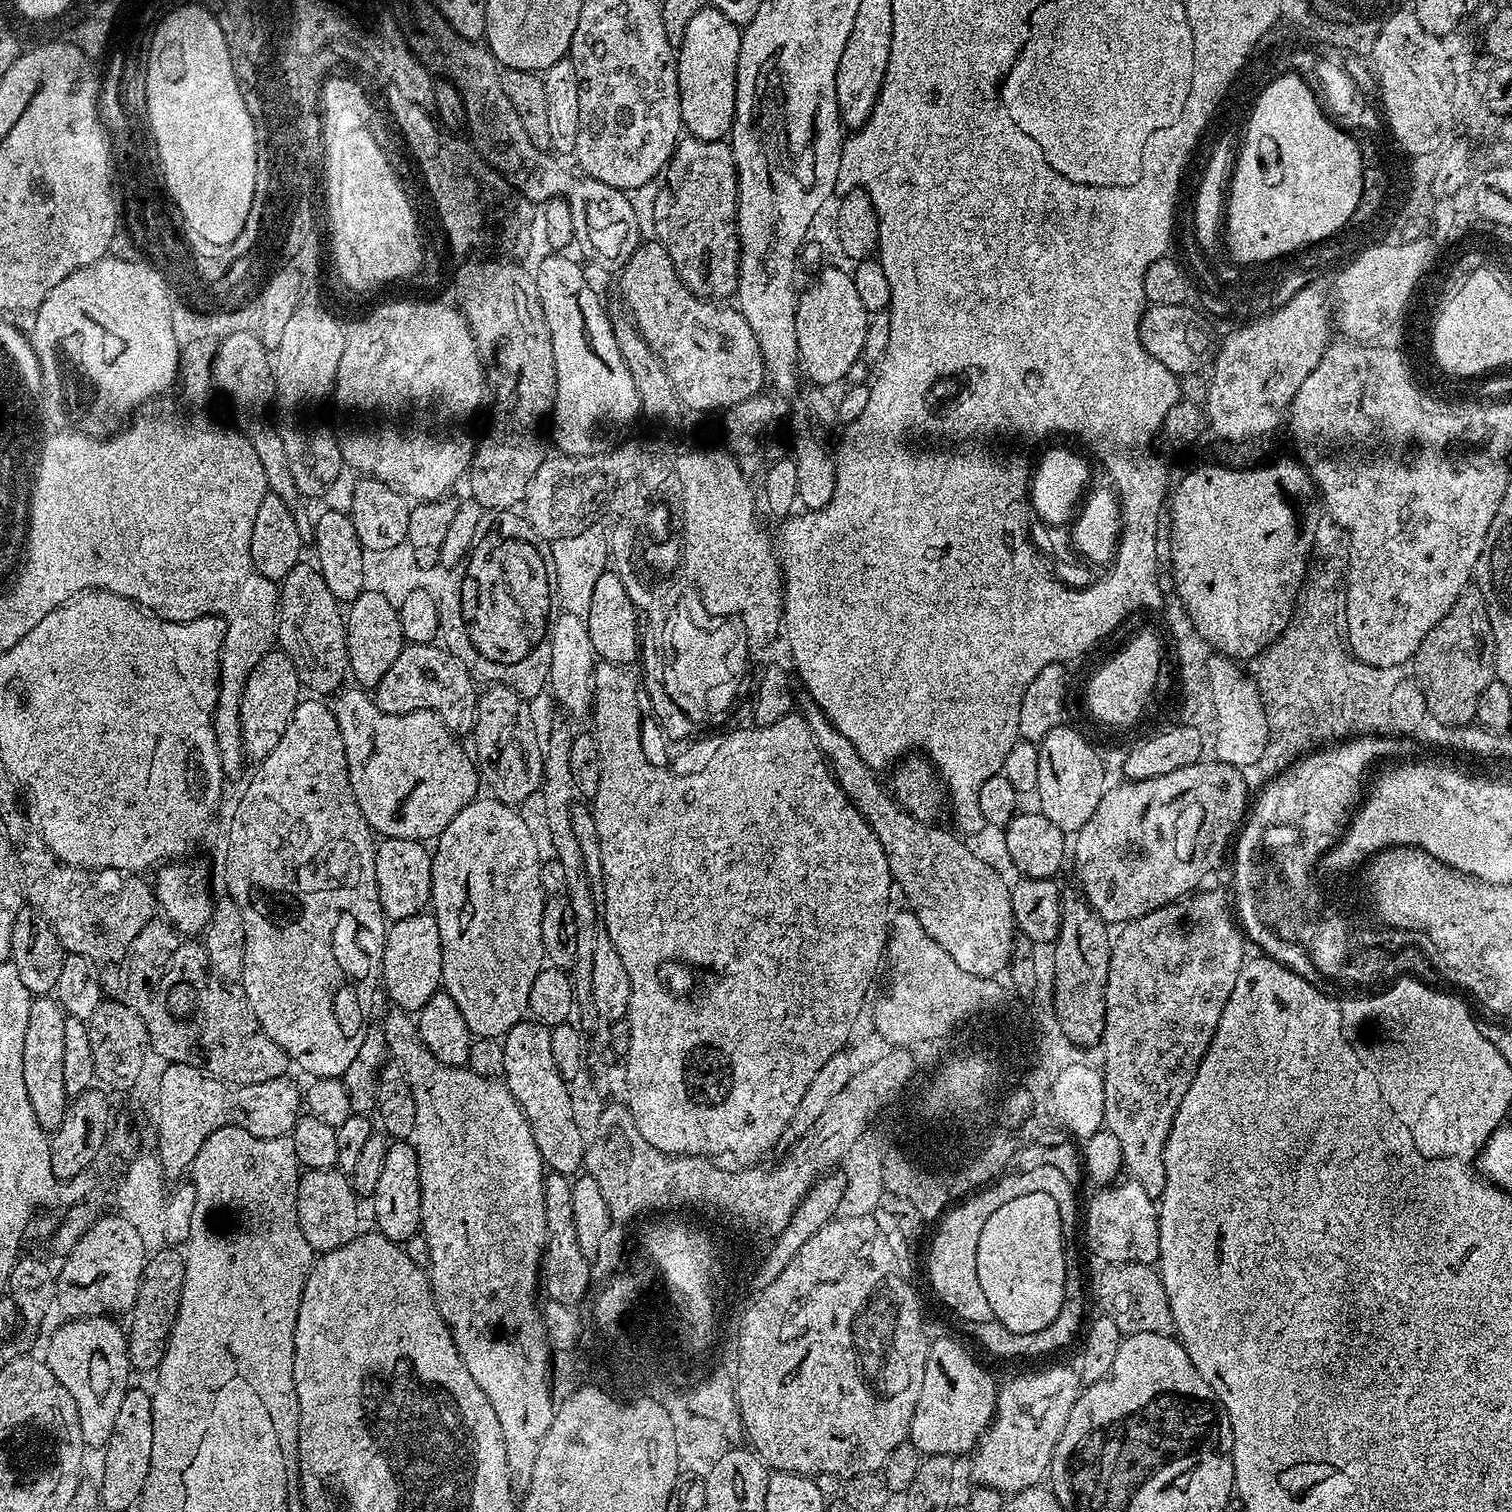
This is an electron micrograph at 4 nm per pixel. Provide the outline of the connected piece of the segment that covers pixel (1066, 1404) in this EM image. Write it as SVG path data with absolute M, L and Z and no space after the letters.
M1072 1366L1044 1368L1041 1372L1028 1372L1025 1376L1016 1376L1005 1384L1001 1383L996 1393L996 1412L992 1415L992 1423L980 1437L971 1457L972 1472L976 1475L975 1483L1001 1494L1037 1487L1043 1481L1040 1479L1049 1475L1058 1438L1062 1438L1062 1430L1066 1430L1066 1418L1070 1418L1070 1410L1074 1410L1074 1402L1081 1391L1081 1382L1076 1377L1075 1367Z

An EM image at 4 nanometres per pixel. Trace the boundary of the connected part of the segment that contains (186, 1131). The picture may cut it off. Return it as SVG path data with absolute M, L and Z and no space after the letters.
M189 1064L164 1066L154 1096L160 1106L160 1147L165 1168L176 1179L184 1165L194 1162L209 1134L226 1126L246 1130L254 1138L269 1140L288 1136L302 1115L301 1089L296 1089L288 1079L283 1075L270 1078L270 1082L233 1086Z

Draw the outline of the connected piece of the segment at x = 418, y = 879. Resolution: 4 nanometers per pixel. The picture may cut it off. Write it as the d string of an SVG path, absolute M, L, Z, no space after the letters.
M384 838L375 845L378 898L389 921L419 916L432 898L432 852L419 840Z

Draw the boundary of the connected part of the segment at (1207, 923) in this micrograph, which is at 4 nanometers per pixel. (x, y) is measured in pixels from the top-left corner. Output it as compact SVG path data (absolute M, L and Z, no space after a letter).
M1197 890L1187 898L1167 904L1150 914L1137 920L1131 920L1119 929L1120 933L1112 936L1112 949L1110 950L1110 966L1104 987L1104 1034L1102 1049L1104 1048L1104 1066L1102 1065L1103 1085L1105 1092L1103 1127L1120 1143L1120 1156L1124 1159L1124 1168L1131 1179L1136 1180L1146 1194L1158 1198L1164 1193L1166 1186L1166 1162L1164 1161L1164 1147L1172 1129L1178 1106L1182 1098L1186 1098L1186 1090L1190 1090L1190 1082L1194 1082L1194 1074L1198 1074L1198 1066L1218 1030L1218 1022L1222 1018L1222 1010L1226 1010L1226 1002L1230 1002L1230 990L1234 990L1234 982L1238 982L1238 974L1242 970L1246 953L1244 944L1246 937L1237 923L1233 901L1229 893L1204 892Z

